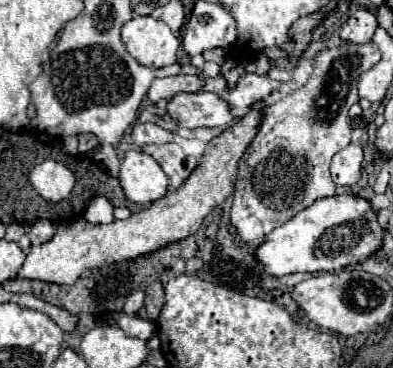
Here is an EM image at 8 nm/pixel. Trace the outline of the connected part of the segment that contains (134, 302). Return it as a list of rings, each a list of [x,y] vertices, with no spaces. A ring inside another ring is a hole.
[[[134,292],[132,296],[128,296],[128,300],[124,304],[124,312],[130,314],[130,316],[134,316],[134,314],[138,314],[138,310],[142,306],[144,306],[144,292]]]

